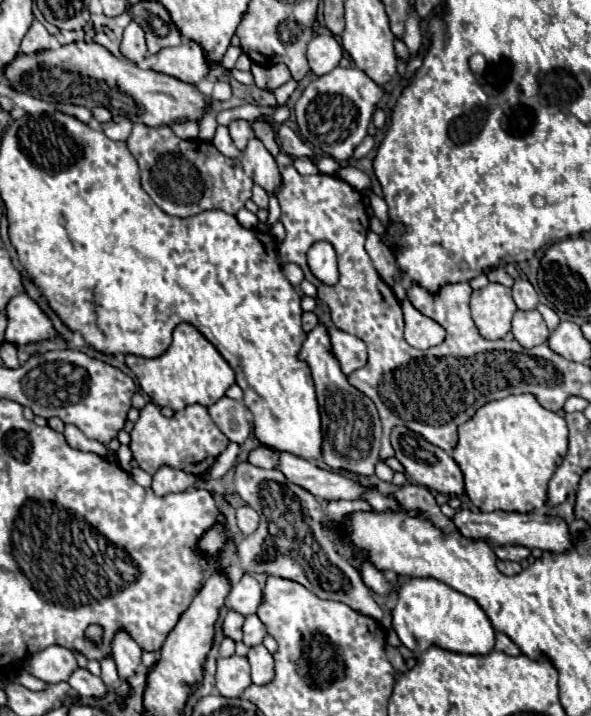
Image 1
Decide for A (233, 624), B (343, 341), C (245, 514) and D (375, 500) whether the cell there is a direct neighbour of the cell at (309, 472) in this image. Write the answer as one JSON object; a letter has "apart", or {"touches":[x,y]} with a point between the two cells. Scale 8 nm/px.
{"A":"apart","B":"apart","C":"apart","D":{"touches":[365,493]}}

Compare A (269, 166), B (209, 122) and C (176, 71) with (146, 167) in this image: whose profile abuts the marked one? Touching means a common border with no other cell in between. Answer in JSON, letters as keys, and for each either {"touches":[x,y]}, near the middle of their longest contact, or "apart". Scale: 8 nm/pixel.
{"A":{"touches":[244,172]},"B":{"touches":[204,140]},"C":"apart"}

